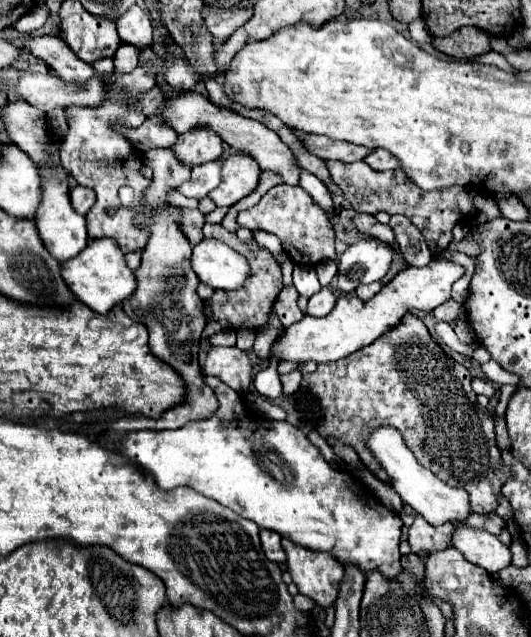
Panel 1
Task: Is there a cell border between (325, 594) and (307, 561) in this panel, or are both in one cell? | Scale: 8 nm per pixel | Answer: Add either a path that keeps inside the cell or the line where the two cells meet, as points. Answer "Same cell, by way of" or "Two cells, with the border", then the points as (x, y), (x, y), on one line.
Same cell, by way of (328, 589), (319, 587)

